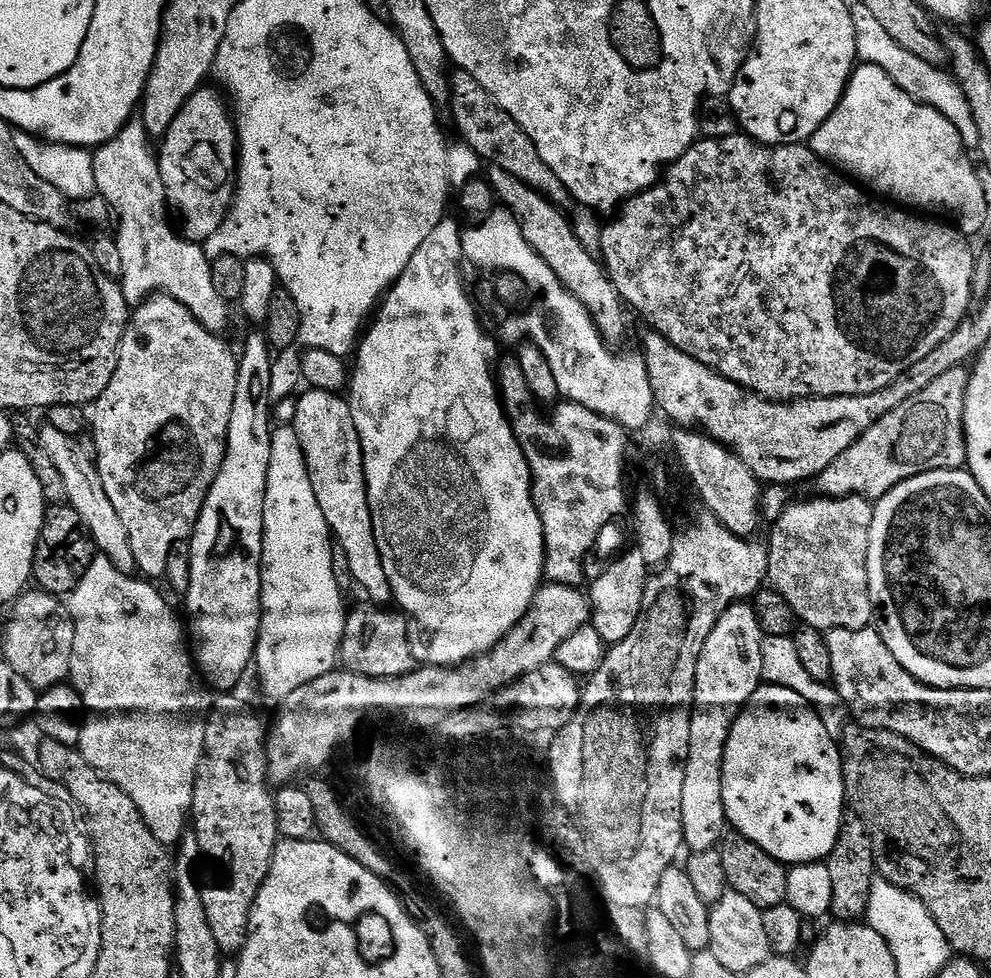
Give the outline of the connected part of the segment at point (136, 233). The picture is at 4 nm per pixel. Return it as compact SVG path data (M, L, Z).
M133 118L124 125L117 136L110 138L92 152L96 191L99 196L106 198L106 202L110 202L110 206L114 206L116 211L118 227L114 235L118 242L118 251L122 253L122 274L118 278L120 289L124 291L129 306L141 304L153 294L173 296L186 306L186 310L190 310L190 314L194 314L194 318L198 318L198 322L202 322L202 326L206 326L206 330L217 334L223 333L225 331L223 328L228 324L229 305L218 294L218 290L214 290L212 261L208 259L201 245L194 243L193 240L185 240L174 227L160 173L160 162L154 148L148 143L150 137L144 128L144 123L138 118Z

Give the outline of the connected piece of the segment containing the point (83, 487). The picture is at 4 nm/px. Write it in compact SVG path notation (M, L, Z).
M44 426L39 429L43 450L49 454L51 461L62 474L63 484L66 486L68 505L78 510L82 522L86 522L86 530L90 530L92 540L96 543L96 551L105 556L118 570L129 574L137 571L136 563L130 550L130 538L126 535L126 526L122 526L122 518L114 511L110 497L106 494L106 486L102 486L102 478L96 469L96 461L90 455L89 449L79 443L77 437L62 434L62 430Z

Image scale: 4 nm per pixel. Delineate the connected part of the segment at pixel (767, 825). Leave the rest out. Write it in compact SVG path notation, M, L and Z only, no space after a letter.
M782 683L765 684L748 699L732 729L724 751L722 802L728 823L750 842L762 846L785 866L827 861L838 842L846 815L844 758L837 737L830 735L819 712Z

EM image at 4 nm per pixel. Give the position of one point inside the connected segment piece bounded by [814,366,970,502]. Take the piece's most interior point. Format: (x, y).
(926, 433)

